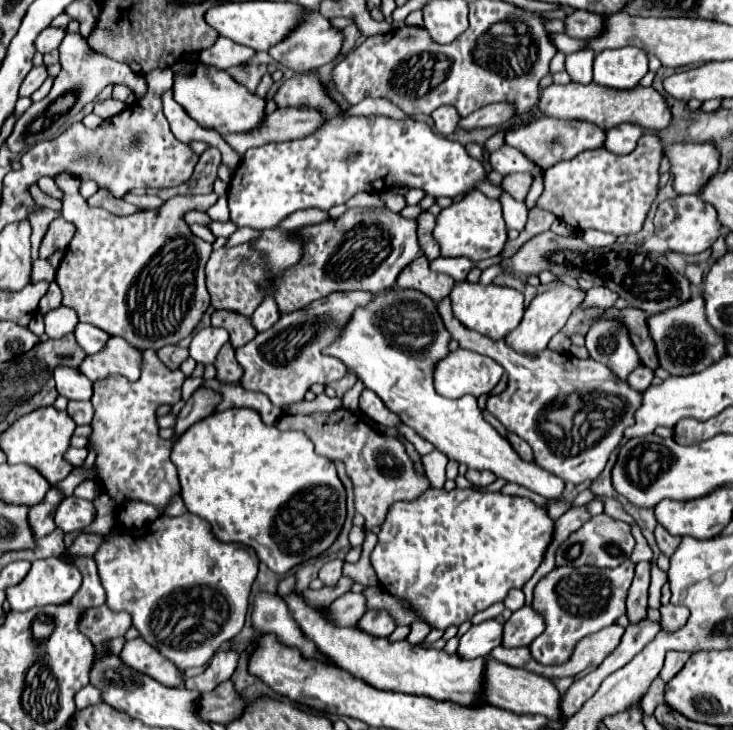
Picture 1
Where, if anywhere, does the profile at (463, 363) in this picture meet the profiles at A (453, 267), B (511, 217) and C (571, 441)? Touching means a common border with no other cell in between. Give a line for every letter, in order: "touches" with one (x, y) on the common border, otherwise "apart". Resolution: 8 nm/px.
A: apart
B: apart
C: touches (485, 355)

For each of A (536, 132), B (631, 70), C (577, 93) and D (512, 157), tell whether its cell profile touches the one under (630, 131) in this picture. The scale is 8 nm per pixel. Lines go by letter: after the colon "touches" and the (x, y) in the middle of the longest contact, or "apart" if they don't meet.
A: touches (604, 138)
B: apart
C: touches (628, 122)
D: apart

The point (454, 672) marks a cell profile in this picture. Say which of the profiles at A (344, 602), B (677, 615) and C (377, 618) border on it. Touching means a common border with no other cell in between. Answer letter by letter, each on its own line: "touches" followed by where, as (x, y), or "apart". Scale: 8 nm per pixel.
A: touches (338, 624)
B: apart
C: touches (368, 633)

